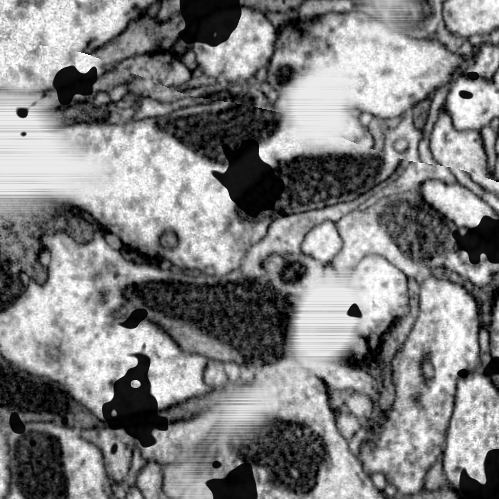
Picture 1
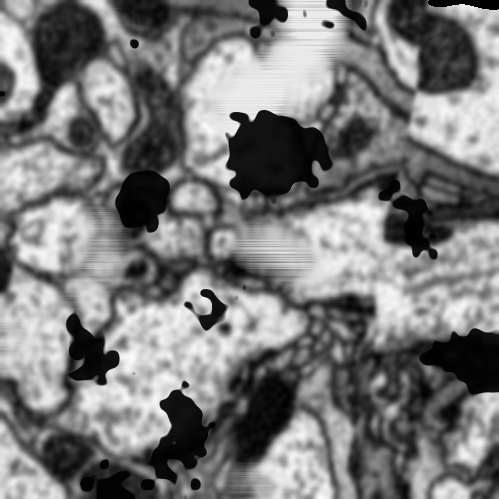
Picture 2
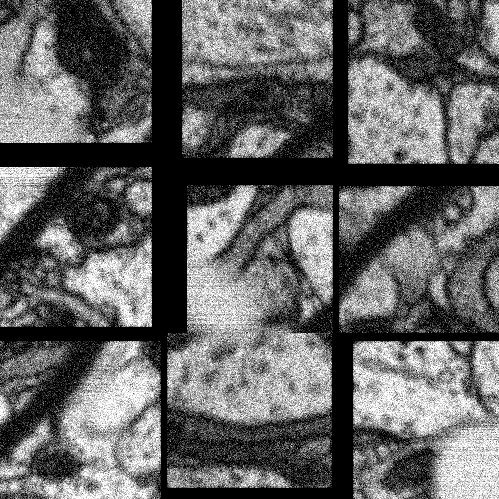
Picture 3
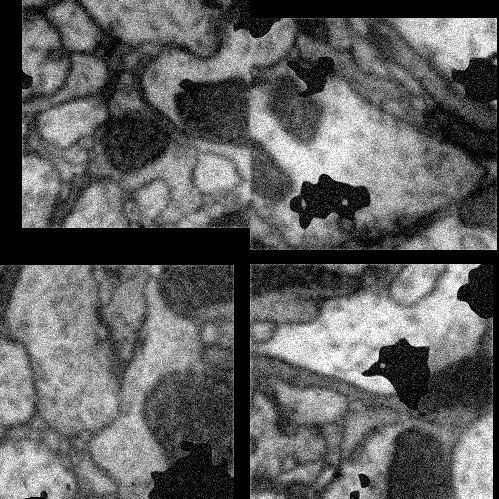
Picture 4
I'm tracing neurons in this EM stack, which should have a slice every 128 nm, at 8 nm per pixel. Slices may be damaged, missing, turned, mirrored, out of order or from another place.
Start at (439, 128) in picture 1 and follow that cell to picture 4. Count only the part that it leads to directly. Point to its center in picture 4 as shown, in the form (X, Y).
(88, 73)

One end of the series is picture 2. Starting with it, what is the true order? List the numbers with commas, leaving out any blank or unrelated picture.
2, 3, 1, 4

